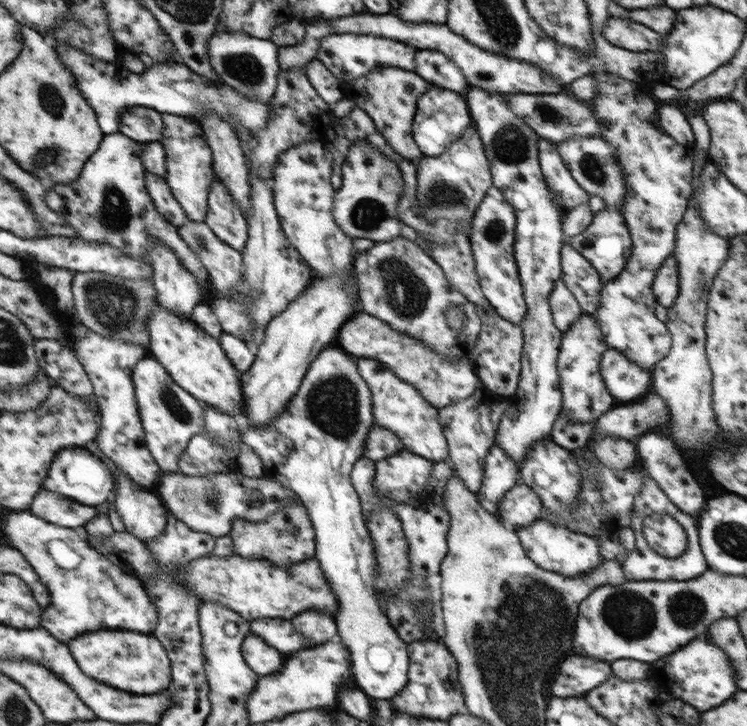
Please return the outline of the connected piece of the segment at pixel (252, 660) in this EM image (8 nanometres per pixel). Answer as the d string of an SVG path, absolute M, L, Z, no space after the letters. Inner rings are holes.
M255 634L244 637L241 653L246 664L260 676L277 673L282 669L282 653L266 644Z

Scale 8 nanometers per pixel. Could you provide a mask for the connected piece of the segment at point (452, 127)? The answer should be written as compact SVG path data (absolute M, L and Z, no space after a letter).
M433 86L420 96L417 102L416 112L413 118L413 139L426 157L437 157L447 151L455 140L464 135L470 126L470 113L466 100L461 93Z

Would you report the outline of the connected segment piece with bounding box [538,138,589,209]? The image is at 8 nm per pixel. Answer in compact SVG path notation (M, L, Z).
M539 139L539 163L542 165L543 177L549 190L555 193L568 209L588 203L588 193L574 180L568 167L564 164L556 143Z

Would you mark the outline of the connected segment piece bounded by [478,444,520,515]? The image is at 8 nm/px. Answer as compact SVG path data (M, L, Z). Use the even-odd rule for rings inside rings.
M494 444L486 458L486 478L479 488L479 503L493 515L503 496L518 484L520 476L518 464L503 451L503 448Z

